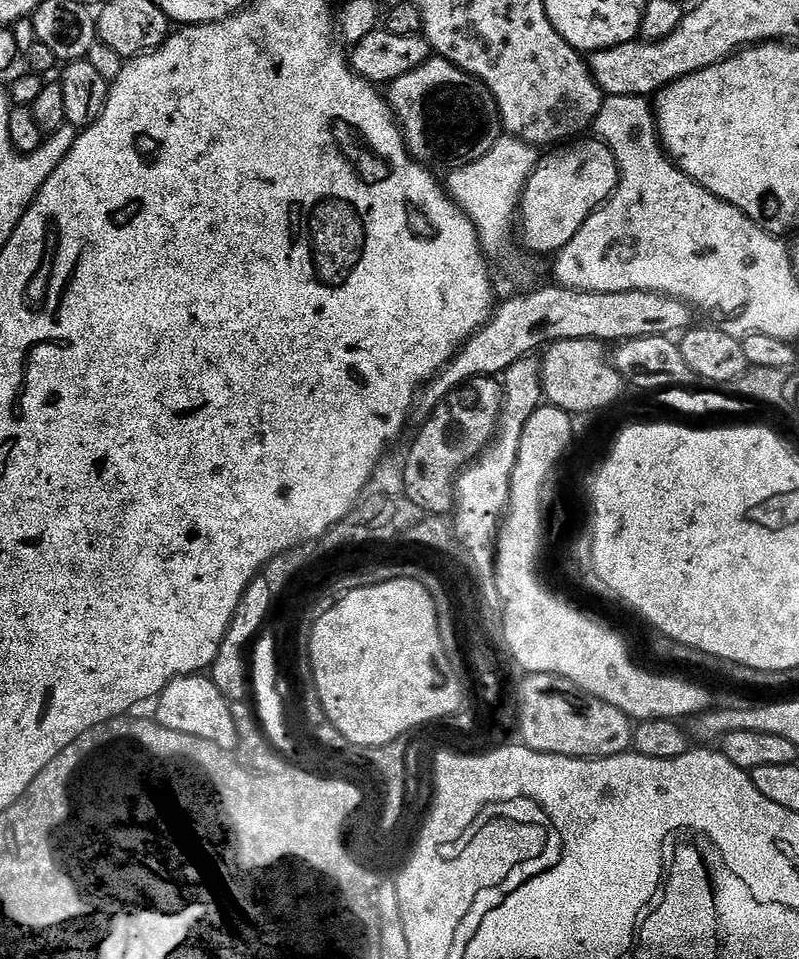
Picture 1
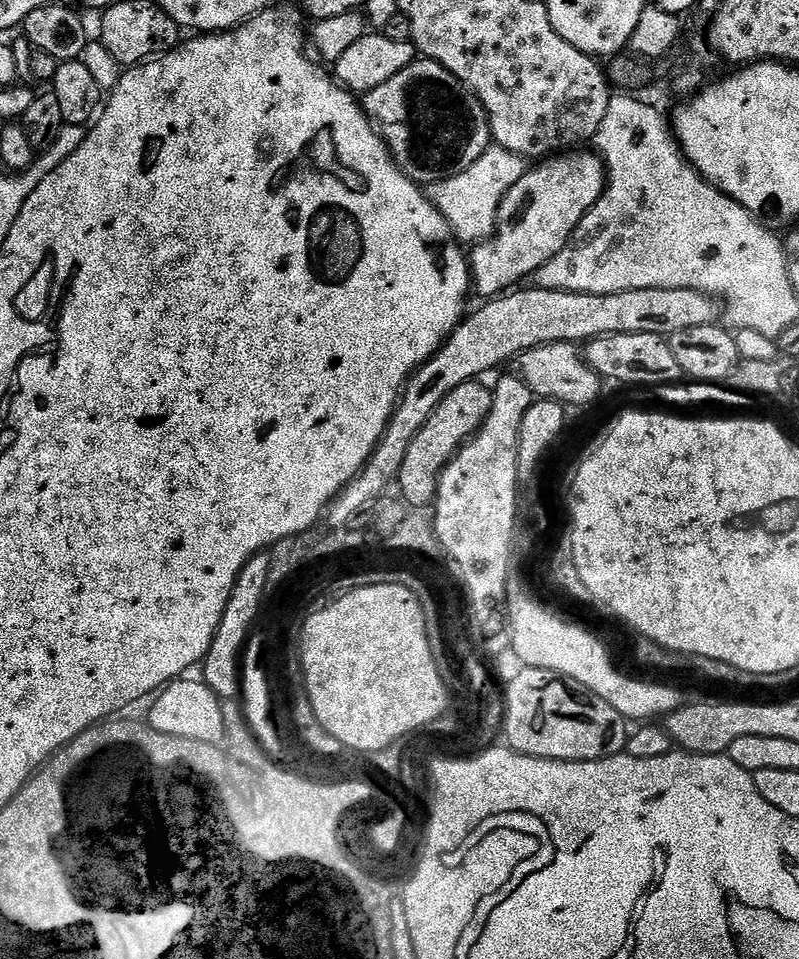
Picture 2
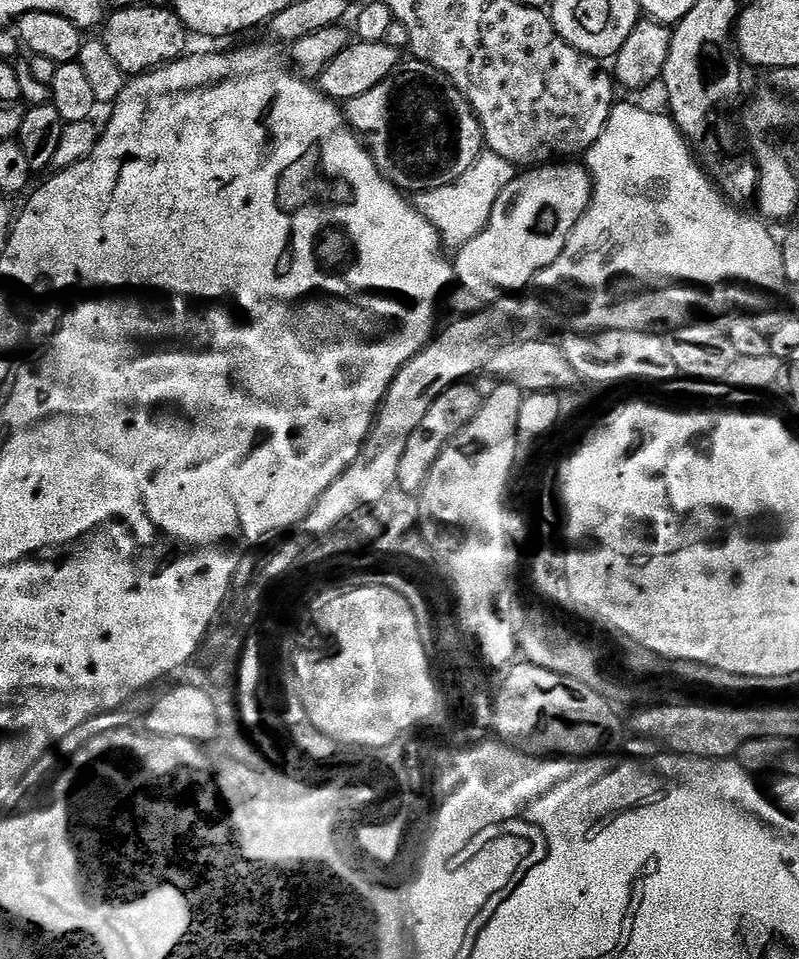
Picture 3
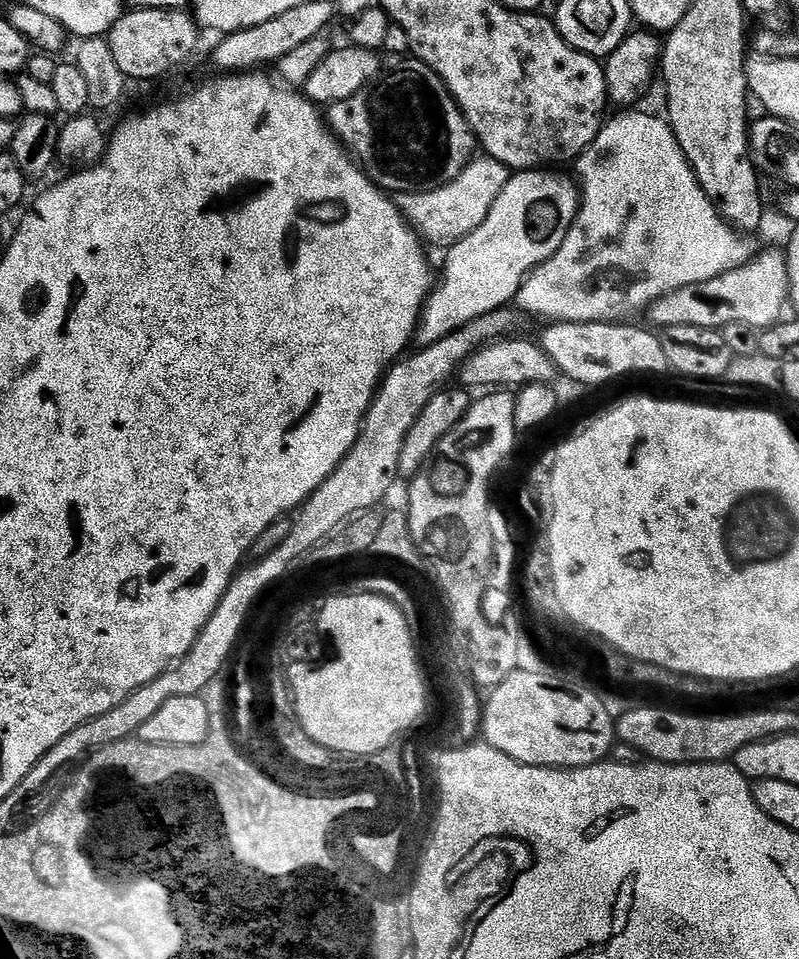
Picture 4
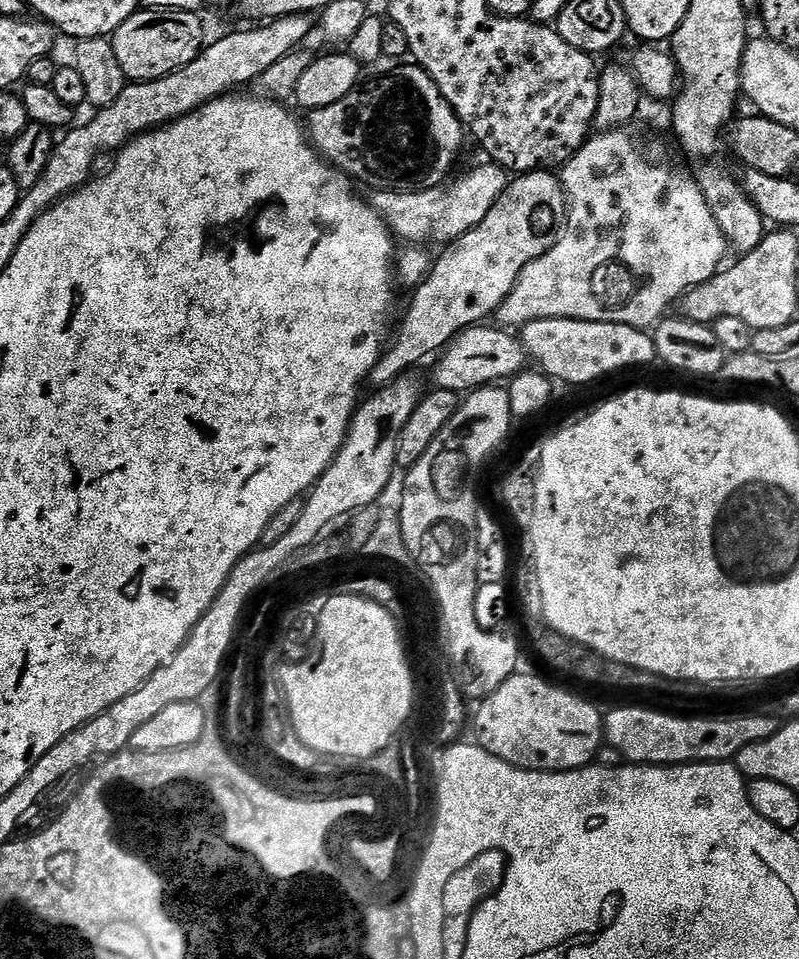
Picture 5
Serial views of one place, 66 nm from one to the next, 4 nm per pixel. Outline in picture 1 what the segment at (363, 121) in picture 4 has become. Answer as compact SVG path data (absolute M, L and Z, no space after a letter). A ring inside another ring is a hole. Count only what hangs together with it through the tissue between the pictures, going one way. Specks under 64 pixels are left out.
M430 58L418 70L402 74L387 89L386 100L404 133L412 159L432 170L451 170L478 162L502 135L500 111L494 97L479 80L449 60Z

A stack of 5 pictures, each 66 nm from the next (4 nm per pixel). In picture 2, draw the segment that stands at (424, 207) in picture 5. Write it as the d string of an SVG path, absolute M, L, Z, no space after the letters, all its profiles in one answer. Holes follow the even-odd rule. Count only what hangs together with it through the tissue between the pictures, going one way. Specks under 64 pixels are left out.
M490 146L466 170L454 174L437 184L427 185L426 195L452 227L453 237L461 245L472 246L483 242L496 230L496 215L502 198L521 180L526 171L525 157L499 146Z

